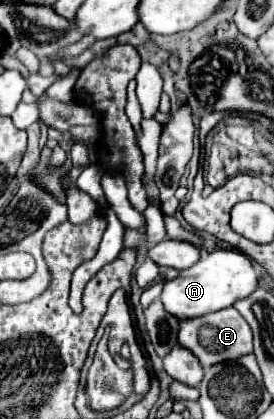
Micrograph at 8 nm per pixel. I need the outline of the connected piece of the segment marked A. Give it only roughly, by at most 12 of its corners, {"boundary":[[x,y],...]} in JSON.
{"boundary":[[216,249],[164,285],[178,319],[250,297],[258,275],[246,253]]}

